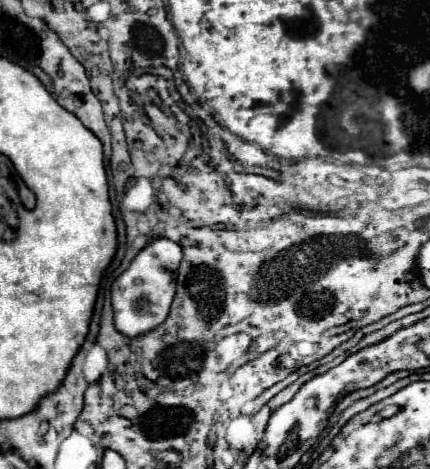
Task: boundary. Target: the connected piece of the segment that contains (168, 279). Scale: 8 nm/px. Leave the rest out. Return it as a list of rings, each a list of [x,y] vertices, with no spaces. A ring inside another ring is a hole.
[[[167,238],[147,244],[131,262],[131,266],[111,286],[111,302],[115,312],[115,328],[127,338],[139,338],[165,322],[175,298],[177,270],[183,260],[181,246]]]

